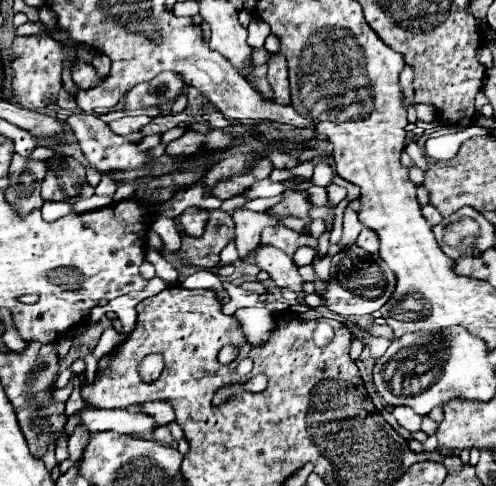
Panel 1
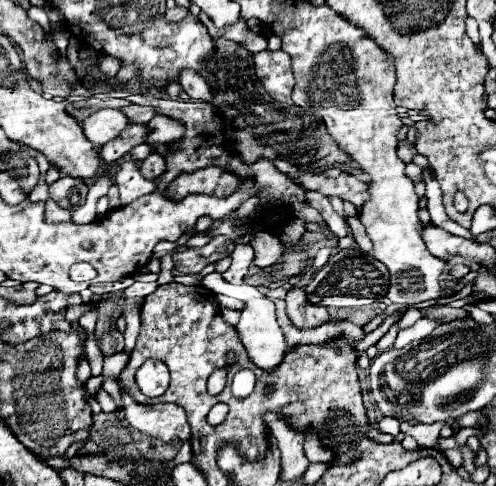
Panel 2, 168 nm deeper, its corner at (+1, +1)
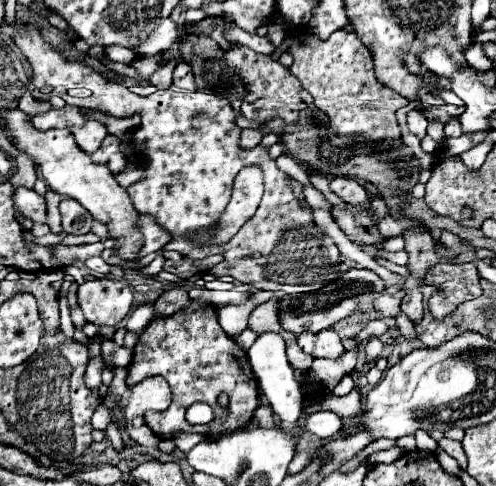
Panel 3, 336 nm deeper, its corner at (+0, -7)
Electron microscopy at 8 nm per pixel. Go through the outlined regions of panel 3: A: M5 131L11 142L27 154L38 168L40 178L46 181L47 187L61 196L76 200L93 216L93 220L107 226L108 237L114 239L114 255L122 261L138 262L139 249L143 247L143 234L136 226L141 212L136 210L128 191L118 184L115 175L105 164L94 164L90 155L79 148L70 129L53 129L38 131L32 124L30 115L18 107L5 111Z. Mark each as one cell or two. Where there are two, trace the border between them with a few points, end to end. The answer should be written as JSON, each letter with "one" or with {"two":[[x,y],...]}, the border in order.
{"A":"one"}

